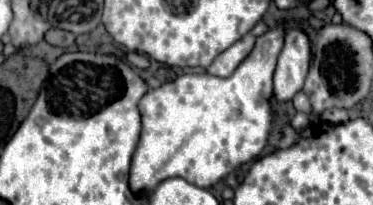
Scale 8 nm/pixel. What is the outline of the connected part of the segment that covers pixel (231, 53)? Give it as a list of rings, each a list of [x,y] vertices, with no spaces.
[[[245,34],[241,40],[237,40],[231,48],[227,48],[225,52],[221,52],[211,66],[207,68],[207,74],[211,76],[219,76],[219,78],[227,78],[231,76],[231,72],[239,66],[239,62],[245,60],[247,52],[251,52],[255,44],[255,36],[253,34]]]

